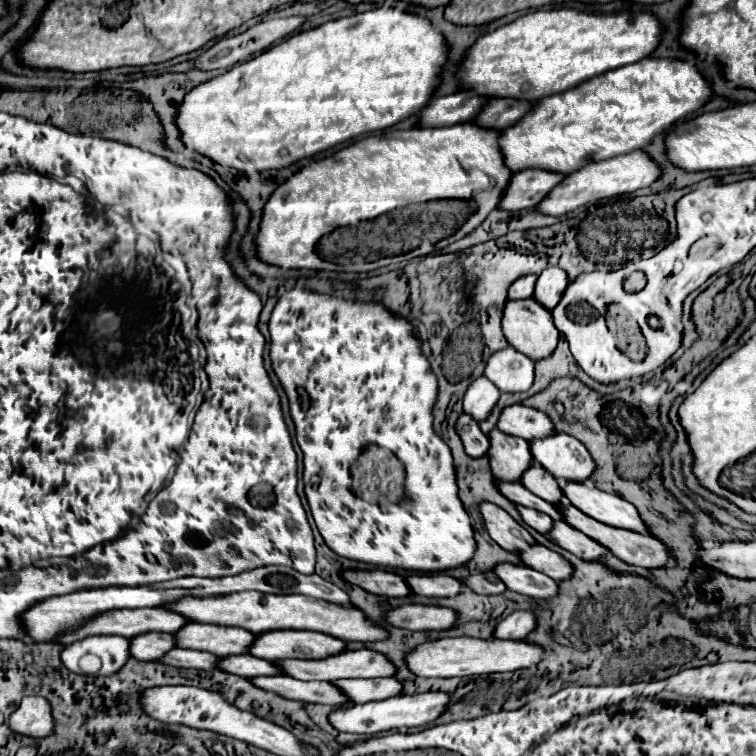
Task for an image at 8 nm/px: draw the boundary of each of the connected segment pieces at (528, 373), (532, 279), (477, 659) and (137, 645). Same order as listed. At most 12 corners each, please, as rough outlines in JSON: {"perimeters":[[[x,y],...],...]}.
{"perimeters":[[[508,346],[484,374],[502,392],[534,384],[534,360]],[[534,274],[518,278],[508,290],[510,300],[532,298]],[[442,638],[414,648],[416,676],[514,672],[546,648],[526,640]],[[148,632],[132,638],[130,654],[160,660],[172,648],[172,634]]]}

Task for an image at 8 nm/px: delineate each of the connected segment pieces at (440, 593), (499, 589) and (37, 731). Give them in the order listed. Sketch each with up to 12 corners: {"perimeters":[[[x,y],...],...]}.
{"perimeters":[[[412,574],[406,580],[418,596],[446,598],[462,590],[446,574]],[[494,572],[472,574],[464,584],[478,594],[502,594],[506,584]],[[28,696],[10,716],[10,730],[50,738],[54,716],[40,696]]]}

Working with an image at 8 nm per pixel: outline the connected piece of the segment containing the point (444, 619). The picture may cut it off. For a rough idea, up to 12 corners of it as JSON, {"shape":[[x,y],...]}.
{"shape":[[406,604],[388,622],[408,630],[450,630],[452,608]]}

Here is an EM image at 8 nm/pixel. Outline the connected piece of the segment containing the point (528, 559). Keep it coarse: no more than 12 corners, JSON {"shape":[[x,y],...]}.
{"shape":[[546,546],[520,552],[526,566],[566,580],[574,566]]}

